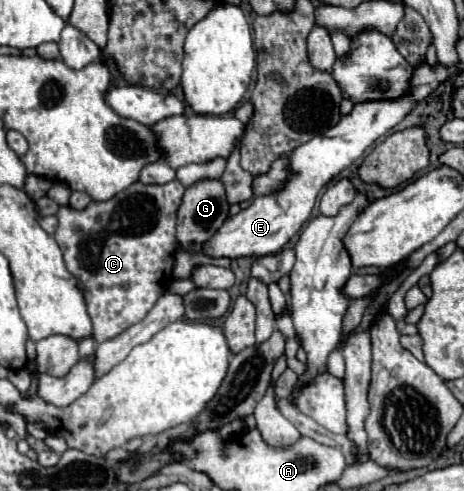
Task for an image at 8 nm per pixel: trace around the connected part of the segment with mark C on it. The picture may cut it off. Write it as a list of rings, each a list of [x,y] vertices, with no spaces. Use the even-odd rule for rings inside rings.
[[[179,181],[165,185],[145,185],[133,183],[127,191],[115,195],[107,203],[89,203],[83,211],[71,207],[59,207],[57,219],[59,227],[55,231],[55,241],[63,251],[67,269],[75,275],[83,289],[87,303],[87,313],[93,321],[93,339],[103,343],[117,337],[127,327],[139,323],[155,301],[169,289],[173,281],[173,263],[175,263],[175,221],[177,209],[181,203],[185,187]]]

